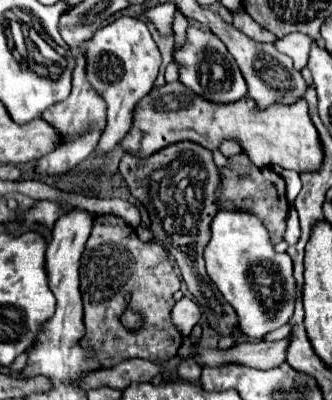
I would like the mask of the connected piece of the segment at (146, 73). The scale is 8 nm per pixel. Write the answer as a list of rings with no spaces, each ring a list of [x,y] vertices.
[[[122,16],[112,24],[100,28],[92,36],[92,40],[84,44],[84,56],[86,56],[86,78],[108,106],[108,122],[94,150],[94,156],[104,158],[128,134],[136,104],[152,90],[160,68],[160,50],[148,26],[142,20]]]

